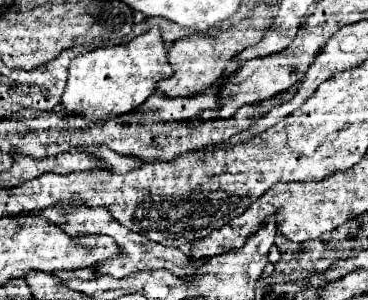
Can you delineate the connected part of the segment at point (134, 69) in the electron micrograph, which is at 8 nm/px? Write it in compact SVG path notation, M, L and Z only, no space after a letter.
M153 27L125 45L99 47L77 55L73 59L73 71L69 73L61 105L69 115L83 115L91 123L103 123L105 119L137 109L149 95L153 95L157 81L171 73L173 69L167 61L167 45L161 39L161 31Z

